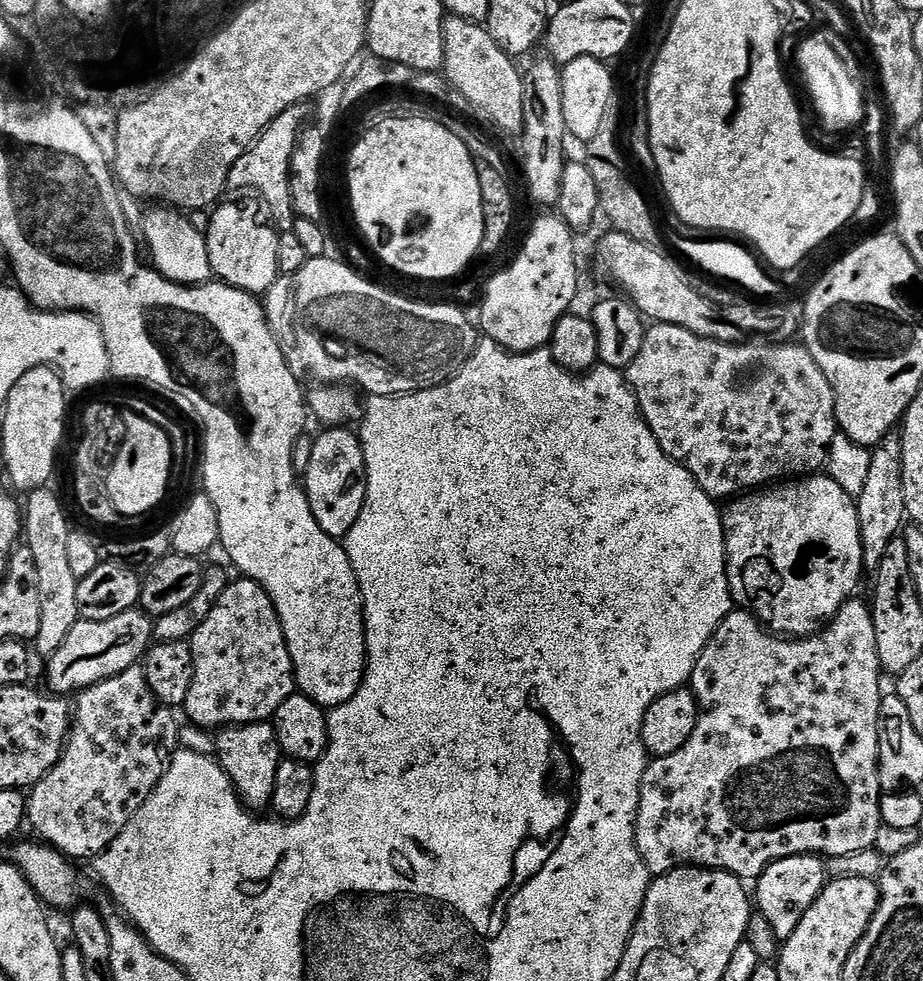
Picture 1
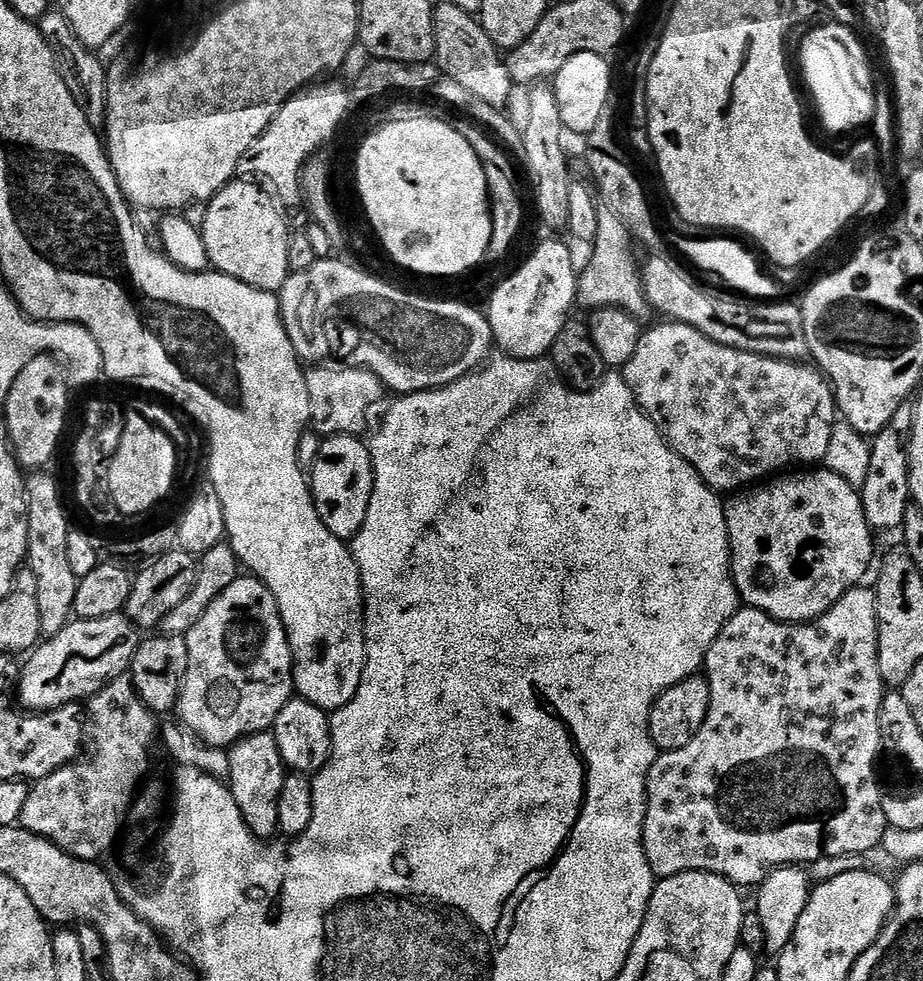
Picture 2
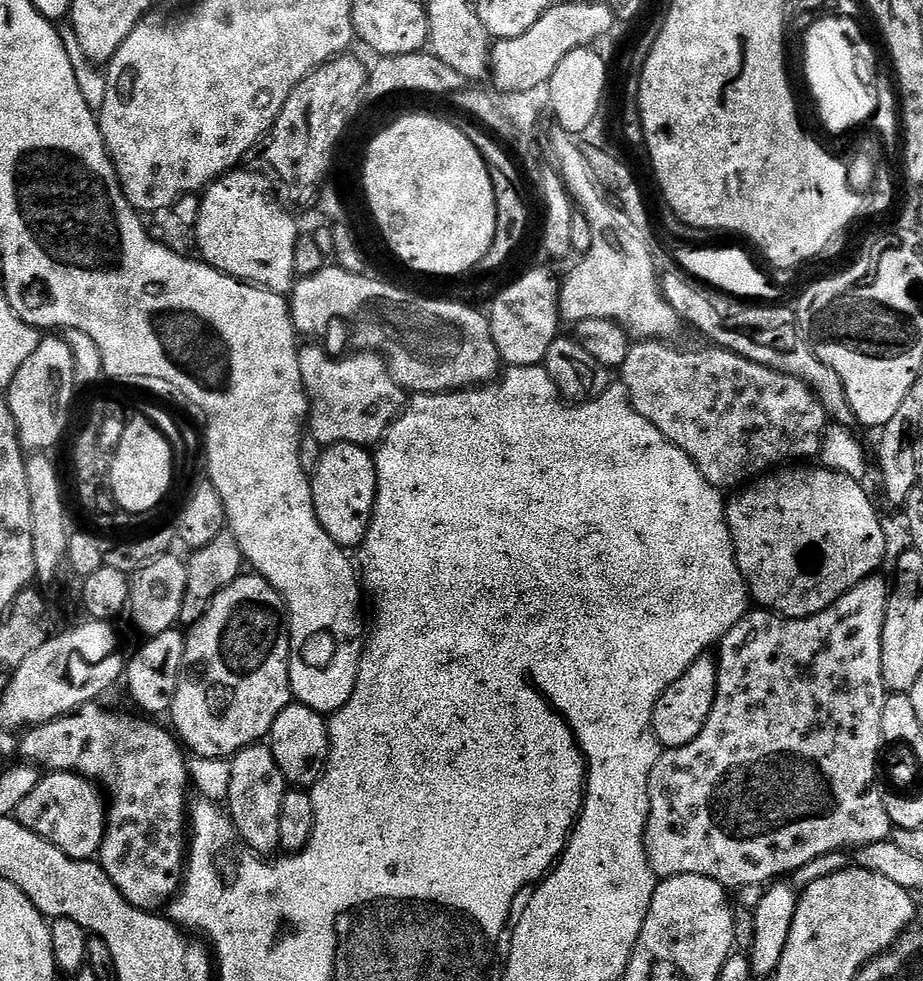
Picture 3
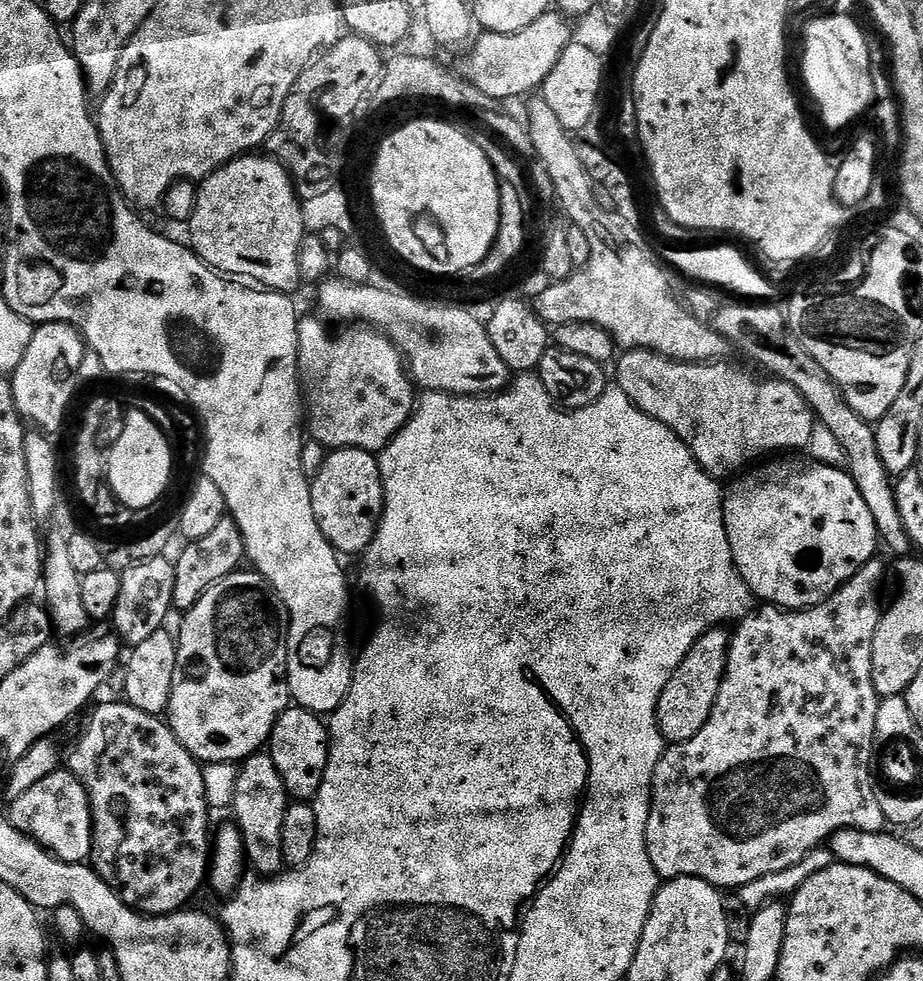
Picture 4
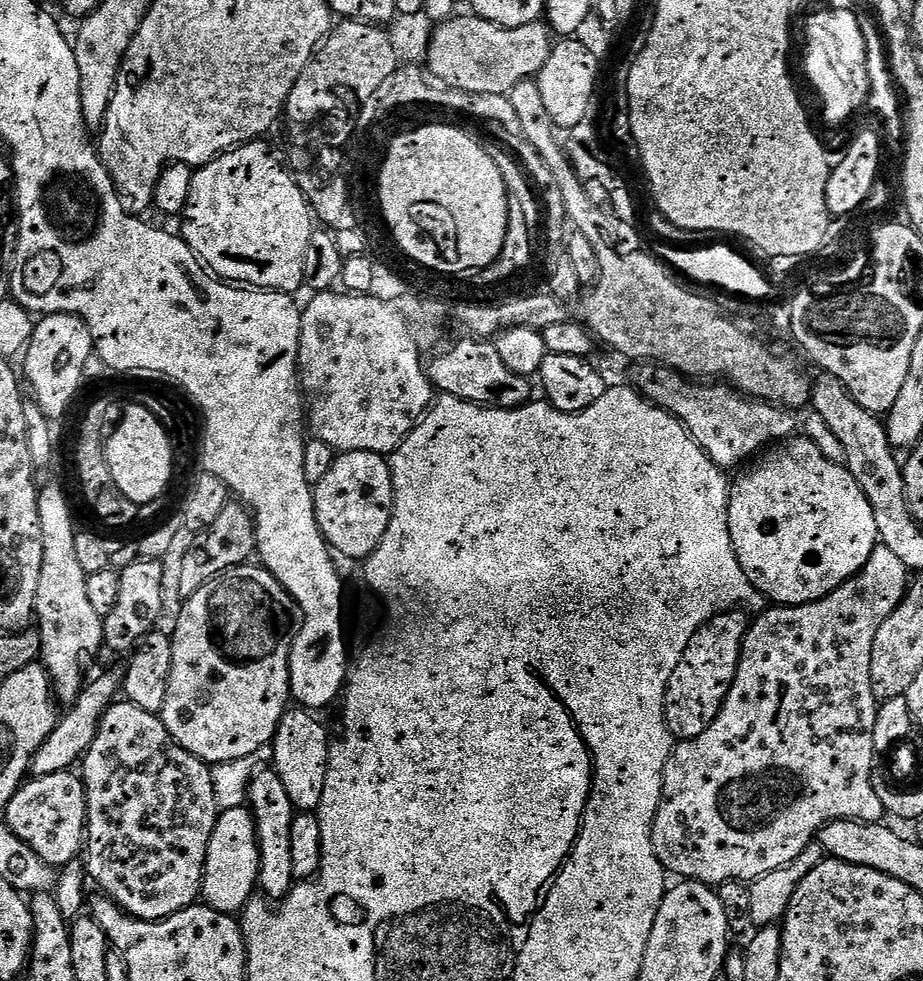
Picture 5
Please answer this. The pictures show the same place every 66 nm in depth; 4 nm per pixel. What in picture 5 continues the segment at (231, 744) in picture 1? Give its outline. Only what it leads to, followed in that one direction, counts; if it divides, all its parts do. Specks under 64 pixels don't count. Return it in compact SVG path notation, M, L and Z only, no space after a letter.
M268 766L260 768L252 776L252 780L248 784L246 804L251 811L256 827L258 858L260 859L259 891L269 901L282 901L292 893L292 889L297 883L290 855L290 826L298 813L293 808L278 774Z

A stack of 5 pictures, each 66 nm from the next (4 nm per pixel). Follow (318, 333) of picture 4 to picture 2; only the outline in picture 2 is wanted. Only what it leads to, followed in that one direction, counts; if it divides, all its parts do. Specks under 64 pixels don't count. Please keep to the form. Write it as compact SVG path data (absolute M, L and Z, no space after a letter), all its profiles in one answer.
M312 366L305 371L306 386L310 394L310 424L322 438L364 433L370 410L378 405L386 389L377 376L364 369L338 366Z

